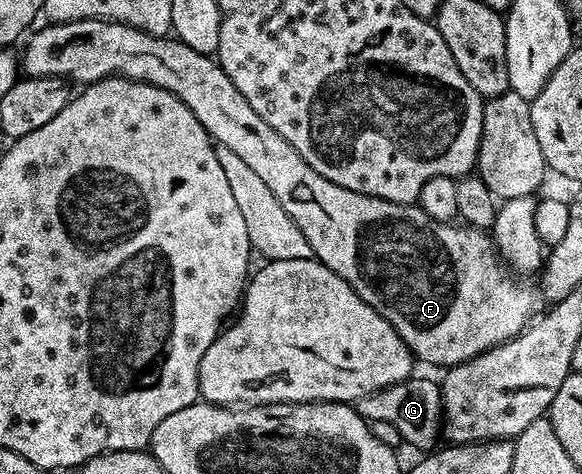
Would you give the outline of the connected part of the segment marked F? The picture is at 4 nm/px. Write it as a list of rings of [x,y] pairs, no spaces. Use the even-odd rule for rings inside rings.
[[[95,17],[46,26],[24,42],[25,54],[20,54],[19,61],[28,76],[63,77],[80,83],[101,81],[104,77],[126,77],[132,81],[146,81],[148,85],[175,95],[188,107],[191,115],[199,119],[217,145],[230,148],[239,159],[243,159],[243,163],[247,163],[247,167],[251,167],[251,171],[255,171],[255,175],[259,175],[259,179],[263,179],[263,183],[267,183],[271,195],[279,199],[283,211],[295,219],[299,231],[303,231],[307,243],[311,243],[313,257],[343,278],[363,303],[383,315],[418,362],[444,367],[458,365],[510,341],[512,337],[519,337],[530,324],[533,308],[539,302],[534,286],[532,289],[521,282],[524,280],[515,279],[492,240],[482,230],[431,219],[417,203],[391,203],[359,191],[347,191],[347,187],[323,179],[323,175],[319,175],[319,171],[315,171],[315,167],[311,167],[311,163],[307,163],[307,159],[303,159],[303,155],[299,155],[299,151],[275,131],[275,127],[267,127],[267,123],[259,119],[251,103],[239,95],[239,87],[227,79],[223,67],[210,54],[187,47],[187,43],[178,41],[173,35],[156,37],[130,25],[120,25],[118,21],[99,21]]]

